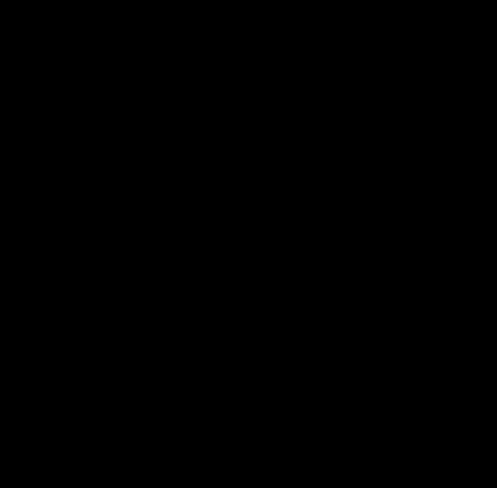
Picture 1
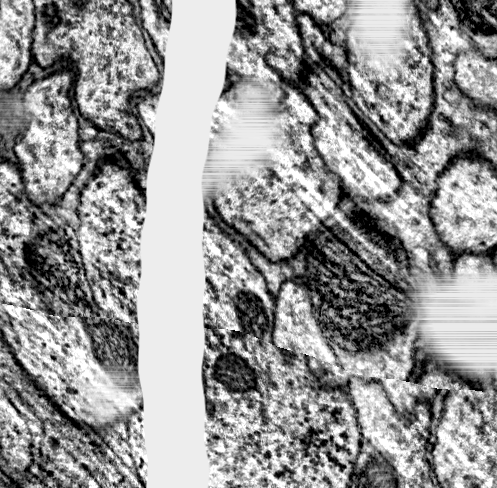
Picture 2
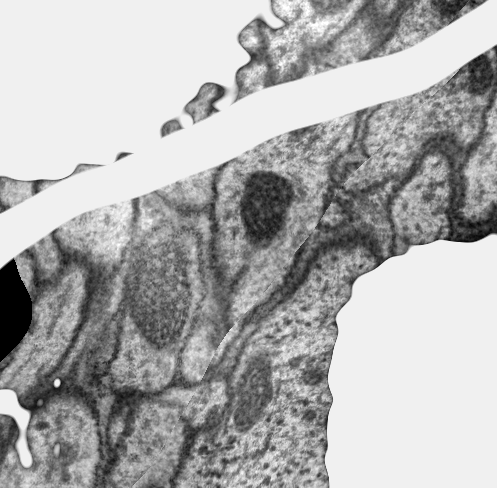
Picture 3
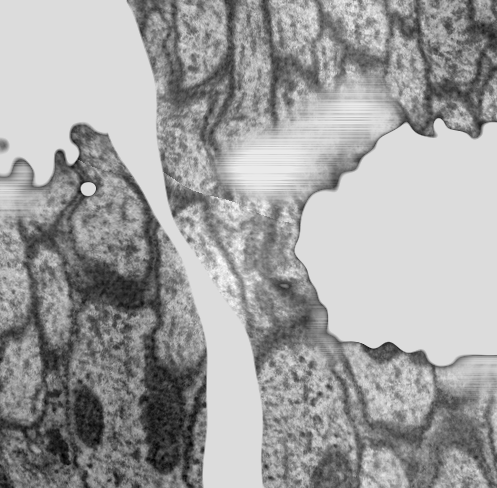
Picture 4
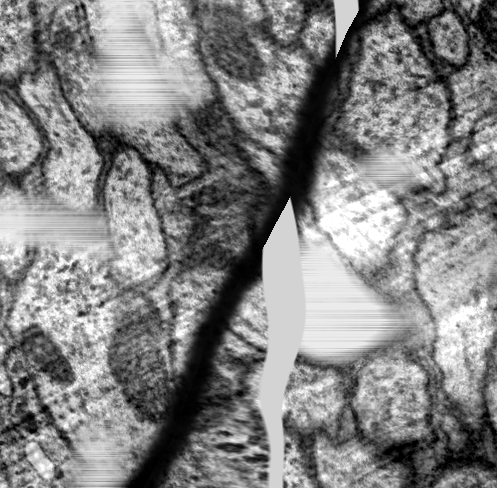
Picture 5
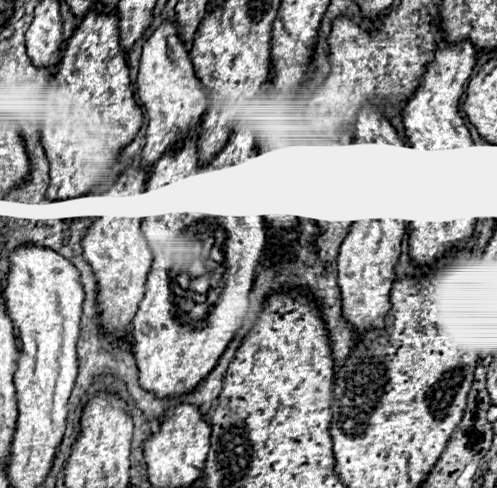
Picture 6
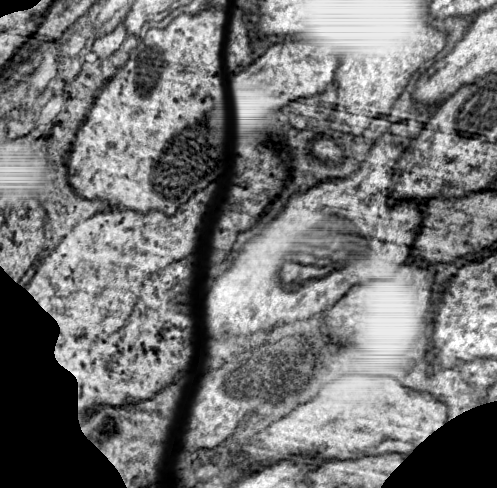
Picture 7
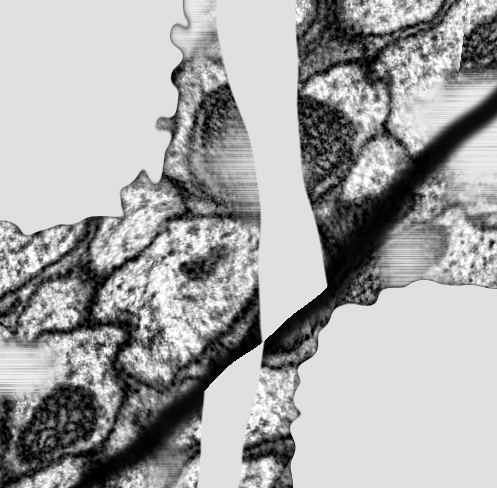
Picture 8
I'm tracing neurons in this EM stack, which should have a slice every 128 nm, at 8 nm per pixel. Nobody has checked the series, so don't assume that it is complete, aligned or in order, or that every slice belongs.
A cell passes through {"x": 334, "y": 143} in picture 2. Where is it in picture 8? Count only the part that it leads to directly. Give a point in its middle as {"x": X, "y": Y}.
{"x": 148, "y": 199}

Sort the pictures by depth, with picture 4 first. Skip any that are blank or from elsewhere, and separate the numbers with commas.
4, 6, 5, 7, 3, 8, 2

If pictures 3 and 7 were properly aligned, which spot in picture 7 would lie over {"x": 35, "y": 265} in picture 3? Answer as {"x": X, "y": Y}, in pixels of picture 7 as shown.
{"x": 349, "y": 487}

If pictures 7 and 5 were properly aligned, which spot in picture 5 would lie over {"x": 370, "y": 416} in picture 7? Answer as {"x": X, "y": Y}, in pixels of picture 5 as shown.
{"x": 467, "y": 253}

